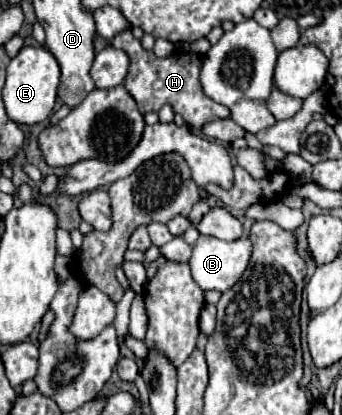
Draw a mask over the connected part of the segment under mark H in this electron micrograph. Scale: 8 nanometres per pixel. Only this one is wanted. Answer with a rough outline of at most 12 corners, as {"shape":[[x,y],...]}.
{"shape":[[123,31],[123,85],[143,115],[171,105],[195,133],[229,117],[199,89],[199,55],[159,59]]}

